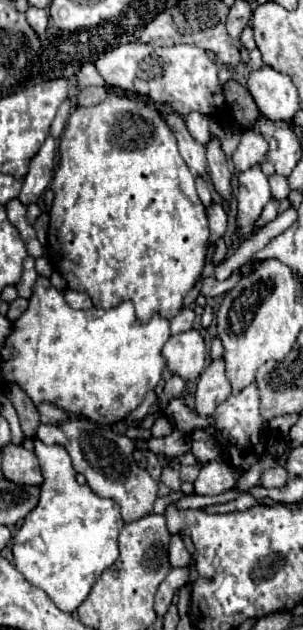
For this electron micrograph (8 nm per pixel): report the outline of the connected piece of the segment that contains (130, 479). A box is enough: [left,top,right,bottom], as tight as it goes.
[37,419,157,523]

